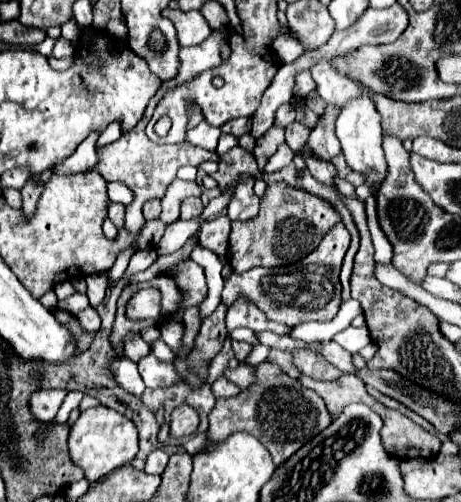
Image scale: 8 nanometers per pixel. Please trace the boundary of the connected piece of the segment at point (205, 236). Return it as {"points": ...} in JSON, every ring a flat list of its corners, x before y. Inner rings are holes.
{"points":[[227,216,207,220,199,230,199,244,203,248,215,252,217,256,227,256,229,230,231,230,231,220]]}

